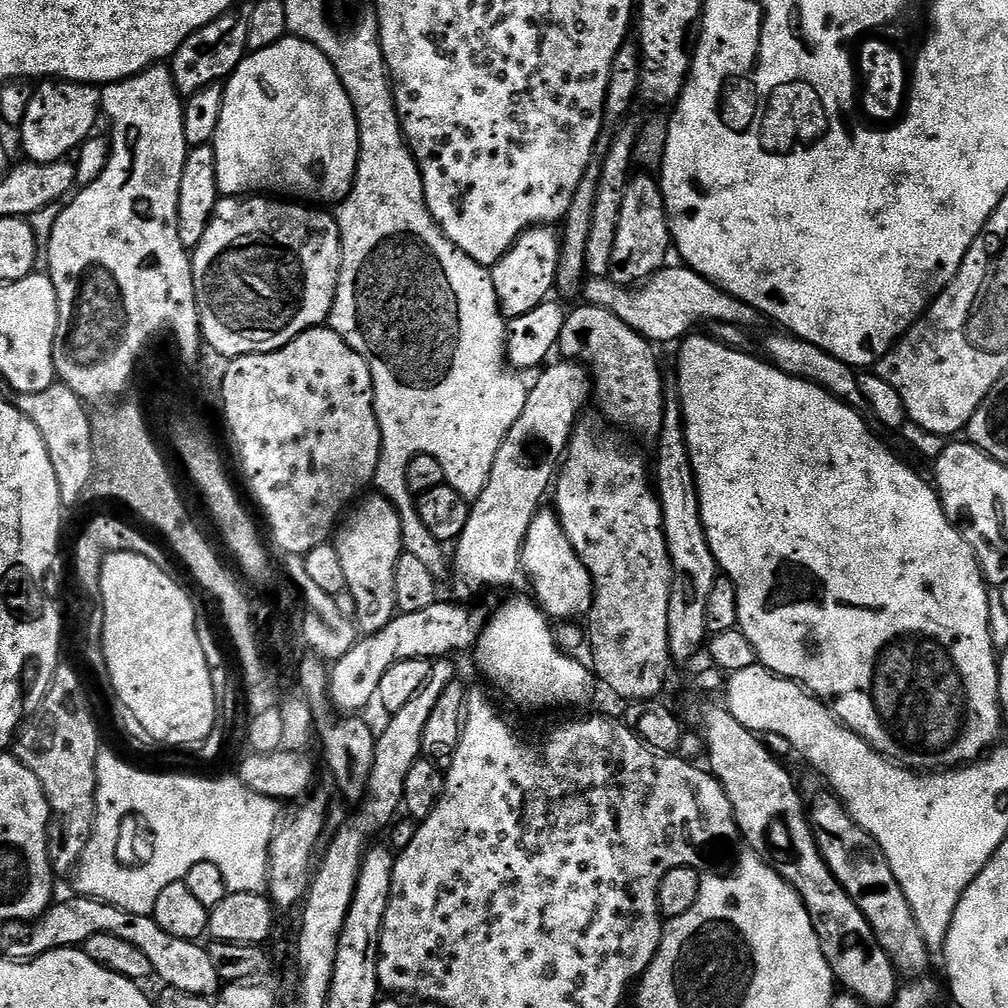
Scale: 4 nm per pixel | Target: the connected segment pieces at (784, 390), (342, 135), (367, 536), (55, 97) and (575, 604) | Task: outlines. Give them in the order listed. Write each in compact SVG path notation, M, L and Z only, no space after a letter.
M692 334L679 345L680 357L676 360L676 380L680 383L678 395L680 397L680 409L684 411L684 429L686 430L686 442L690 450L692 459L692 469L696 479L696 489L700 499L700 513L702 514L702 526L706 530L706 538L710 550L714 554L719 571L725 576L729 576L736 583L736 593L738 594L738 629L750 642L750 646L756 651L756 658L765 668L772 671L775 676L785 676L788 680L795 680L796 683L808 689L813 696L821 699L827 704L829 710L836 715L840 723L849 728L851 732L858 735L868 743L878 755L885 760L907 768L913 772L921 774L931 774L942 772L953 768L963 768L966 764L971 764L974 760L979 760L989 750L997 747L1000 736L1000 666L998 663L998 649L992 644L990 638L990 610L988 609L989 585L984 579L983 572L980 571L980 563L976 561L974 550L965 540L959 528L949 520L944 513L944 505L938 495L937 489L932 488L911 468L908 464L903 464L874 433L868 429L869 421L860 413L855 412L848 404L843 404L836 396L831 396L825 388L819 388L817 384L811 384L809 380L794 378L786 374L782 369L767 359L759 358L755 355L739 352L733 348L727 348L712 339L711 335L696 336Z
M285 38L274 46L266 46L266 50L248 52L244 61L232 71L223 85L222 118L218 118L218 130L214 147L216 150L216 177L220 187L220 195L224 198L244 198L249 194L271 194L276 198L291 198L296 202L311 202L316 206L336 206L350 194L352 183L356 181L356 167L360 161L360 135L358 122L352 109L350 98L338 78L336 68L312 44L305 40Z
M365 495L351 509L352 517L350 512L334 536L338 558L342 558L342 571L346 573L346 592L356 603L354 620L364 634L382 631L397 615L394 570L401 552L406 548L406 533L402 530L395 506L385 496L371 495Z
M44 82L33 91L30 110L21 122L20 144L33 164L49 164L71 157L93 135L96 119L102 116L102 92L91 84Z
M541 510L536 513L534 522L530 522L530 530L526 530L526 542L522 546L520 566L523 575L528 575L532 583L531 595L549 621L576 622L587 617L594 595L592 575L578 558L574 546L570 546L570 538L566 538L555 511Z

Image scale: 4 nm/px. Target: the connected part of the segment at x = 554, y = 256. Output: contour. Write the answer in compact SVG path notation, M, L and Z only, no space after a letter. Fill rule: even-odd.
M555 227L527 228L523 234L517 236L507 254L497 264L491 265L494 294L498 296L501 314L509 321L522 314L530 314L530 310L534 310L551 297L548 295L553 295L558 274L560 241L561 237Z

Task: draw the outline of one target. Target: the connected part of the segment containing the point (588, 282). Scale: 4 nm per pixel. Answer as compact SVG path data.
M665 266L639 286L615 284L611 278L593 276L585 279L582 296L591 307L610 310L610 314L622 318L626 326L656 346L675 345L683 341L695 329L692 328L695 324L736 324L745 330L752 330L756 323L761 323L762 317L755 308L723 292L718 285L711 284L692 268L679 267Z

